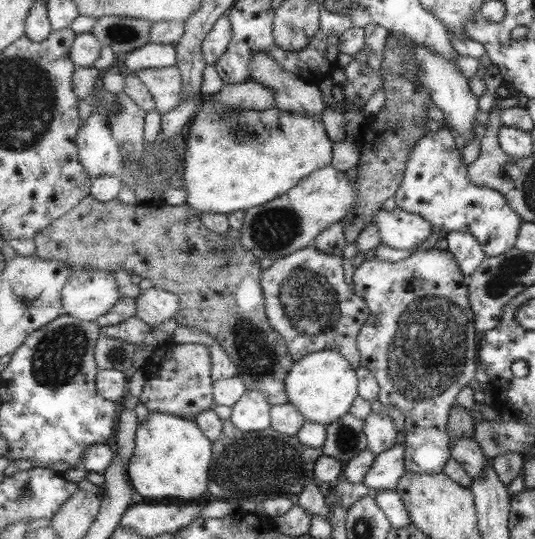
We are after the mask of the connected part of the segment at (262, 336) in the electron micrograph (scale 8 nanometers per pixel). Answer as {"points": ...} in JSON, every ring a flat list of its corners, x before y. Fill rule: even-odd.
{"points":[[92,196,83,199,77,207,55,220,35,236,36,253,45,260,59,260,75,267,95,268,108,272,126,271,149,279,156,288,175,293,181,299,181,308,175,316,178,326,201,327,209,333,211,325,217,327,217,339,229,353,238,369,238,376,249,391,261,391,271,406,289,403,286,377,294,366,285,338,271,326,266,312,266,295,262,288,261,258,247,250,241,242,241,231,230,228,227,233,211,231,191,207,185,203,153,207,121,201,101,202]]}

